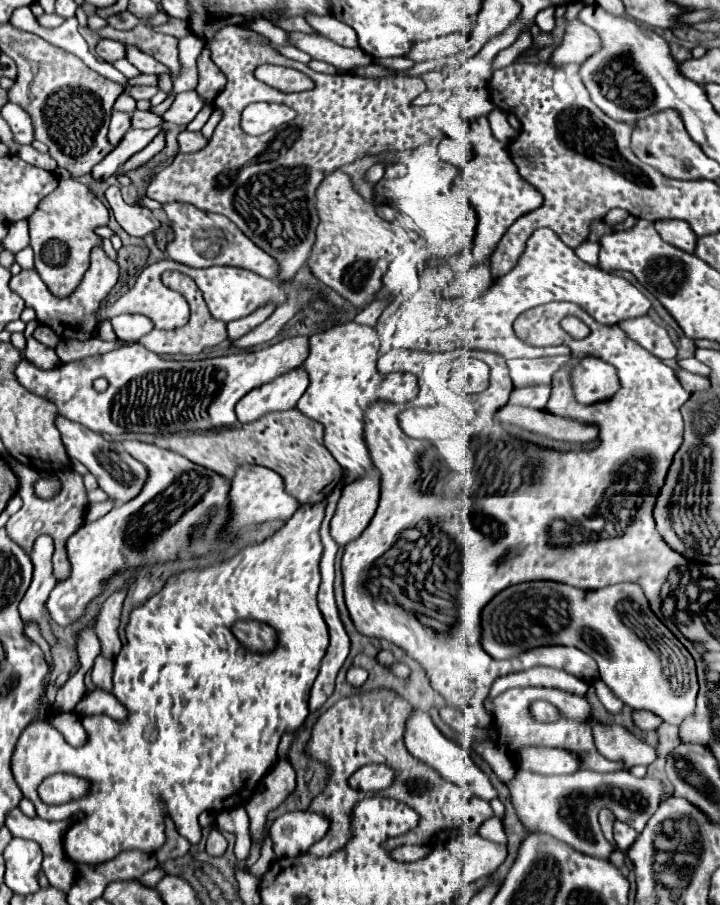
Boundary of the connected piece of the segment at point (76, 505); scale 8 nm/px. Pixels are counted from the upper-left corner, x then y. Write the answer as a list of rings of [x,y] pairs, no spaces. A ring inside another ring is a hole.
[[[11,460],[11,467],[19,479],[18,494],[22,498],[23,505],[16,514],[10,516],[8,524],[6,524],[6,532],[8,536],[20,546],[24,548],[28,554],[32,550],[32,544],[34,540],[40,536],[40,534],[48,534],[54,538],[54,556],[52,556],[52,564],[54,564],[54,576],[58,582],[62,582],[64,578],[68,578],[70,574],[70,560],[68,560],[68,554],[66,554],[66,542],[68,538],[82,528],[84,524],[84,516],[88,512],[88,498],[86,498],[86,488],[84,488],[84,482],[82,482],[82,476],[78,472],[72,469],[62,470],[61,483],[62,490],[52,498],[52,500],[42,500],[34,494],[33,484],[40,478],[39,473],[28,466],[24,466],[17,460]]]

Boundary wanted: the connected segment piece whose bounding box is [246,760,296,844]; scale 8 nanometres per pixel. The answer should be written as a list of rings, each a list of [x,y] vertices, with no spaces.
[[[276,762],[268,774],[262,778],[264,790],[254,794],[246,802],[246,812],[250,818],[250,836],[256,844],[262,842],[264,830],[266,830],[266,816],[270,810],[274,810],[278,804],[284,802],[284,798],[294,790],[294,768],[290,762]]]

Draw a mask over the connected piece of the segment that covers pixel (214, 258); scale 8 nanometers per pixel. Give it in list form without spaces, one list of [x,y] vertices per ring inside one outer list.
[[[164,204],[166,216],[172,220],[174,240],[168,244],[168,256],[180,264],[186,264],[190,268],[208,268],[208,266],[236,266],[244,270],[252,270],[264,278],[270,278],[282,286],[292,286],[286,282],[280,282],[280,268],[276,260],[260,250],[250,238],[246,238],[230,220],[226,220],[220,214],[202,212],[198,208],[192,208],[190,204]]]

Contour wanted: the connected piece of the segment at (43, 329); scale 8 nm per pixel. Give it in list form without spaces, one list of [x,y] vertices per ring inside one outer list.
[[[38,324],[38,328],[34,330],[34,338],[48,348],[56,348],[56,344],[58,344],[58,336],[54,334],[54,330],[48,326],[42,326],[42,324]]]

